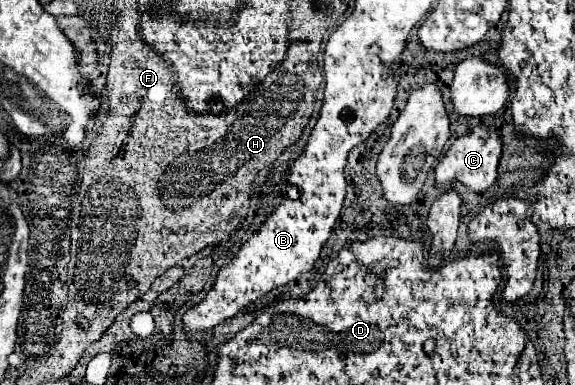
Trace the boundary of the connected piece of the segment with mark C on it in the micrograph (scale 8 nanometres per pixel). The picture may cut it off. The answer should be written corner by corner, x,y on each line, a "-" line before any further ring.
485,126
473,128
469,134
457,138
447,154
441,158
439,166
435,168
435,184
437,186
449,186
453,182
461,182
465,188
473,192
485,192
497,178
497,164
501,156
501,140
495,130
489,130

